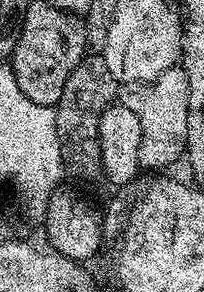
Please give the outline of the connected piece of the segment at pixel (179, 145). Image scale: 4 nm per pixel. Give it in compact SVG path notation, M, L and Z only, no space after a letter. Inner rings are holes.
M183 67L166 69L150 83L126 83L119 88L119 102L131 109L142 124L142 149L138 149L141 168L168 167L181 162L188 142L186 141L186 113L188 112L188 82Z

